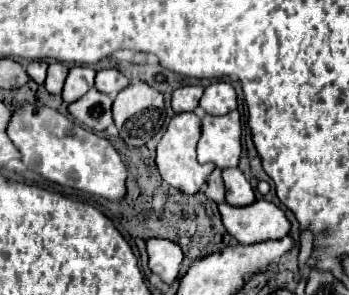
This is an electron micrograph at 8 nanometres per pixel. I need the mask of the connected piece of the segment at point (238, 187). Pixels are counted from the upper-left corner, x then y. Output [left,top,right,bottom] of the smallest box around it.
[223,169,255,207]

